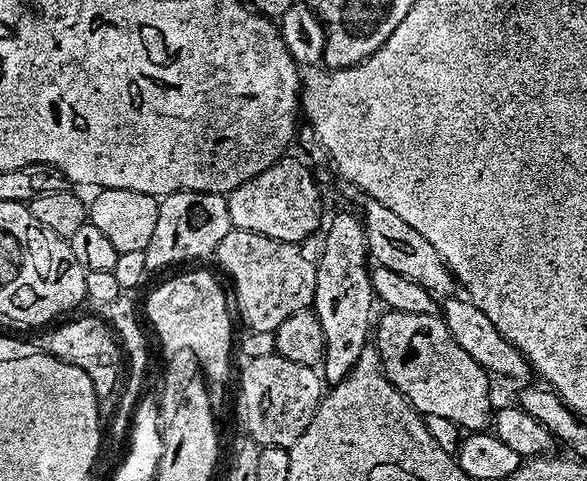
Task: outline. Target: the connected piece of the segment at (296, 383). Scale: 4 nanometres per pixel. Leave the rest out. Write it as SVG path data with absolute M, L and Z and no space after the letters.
M276 353L251 360L241 371L241 407L245 410L245 427L249 430L246 432L248 438L255 440L261 447L292 447L299 437L303 437L303 429L311 425L311 417L315 417L322 398L323 379L314 368L287 361Z

